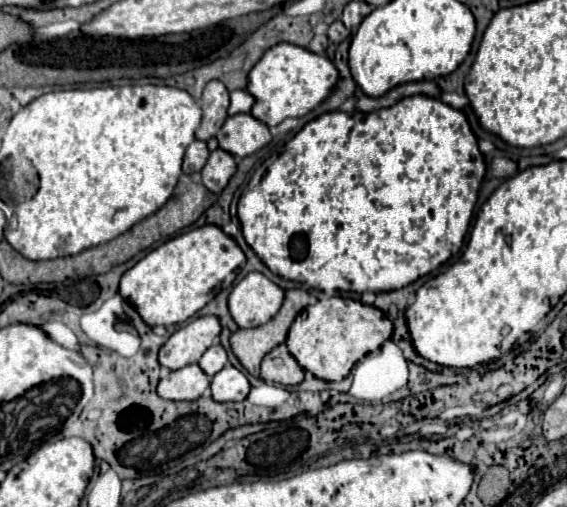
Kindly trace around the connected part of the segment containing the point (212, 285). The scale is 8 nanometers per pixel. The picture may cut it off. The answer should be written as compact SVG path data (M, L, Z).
M203 225L149 251L125 271L119 283L119 295L135 307L149 327L179 325L205 307L221 289L227 289L235 281L235 271L243 265L245 255L239 245L219 227Z

